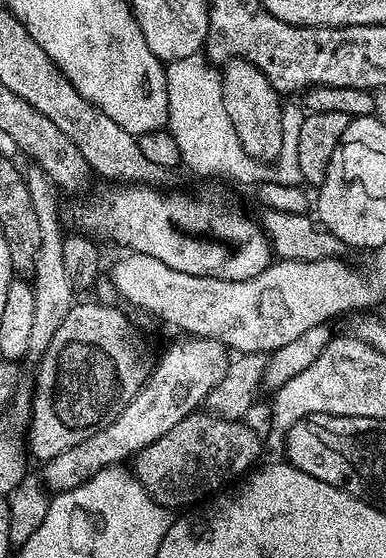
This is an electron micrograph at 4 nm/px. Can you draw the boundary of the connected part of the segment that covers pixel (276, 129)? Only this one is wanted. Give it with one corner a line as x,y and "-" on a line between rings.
230,58
224,63
220,71
220,80
223,92
223,105
227,108
227,115
234,124
235,132
238,133
239,144
246,158
256,159
258,163
273,164
277,162
283,148
283,98
278,94
276,88
251,64
242,58

